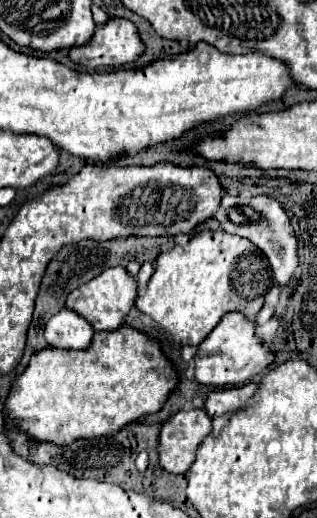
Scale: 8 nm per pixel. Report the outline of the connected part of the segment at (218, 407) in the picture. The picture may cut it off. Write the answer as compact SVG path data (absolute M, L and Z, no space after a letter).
M248 383L244 387L234 387L234 389L222 389L222 391L212 391L206 399L206 413L214 419L222 413L236 411L240 409L254 393L258 391L258 383Z

